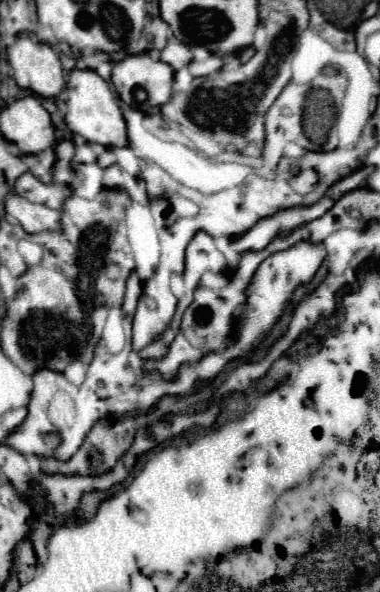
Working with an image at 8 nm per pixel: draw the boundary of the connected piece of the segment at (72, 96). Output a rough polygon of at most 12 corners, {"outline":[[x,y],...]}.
{"outline":[[96,71],[66,75],[66,123],[90,143],[126,147],[116,93]]}

